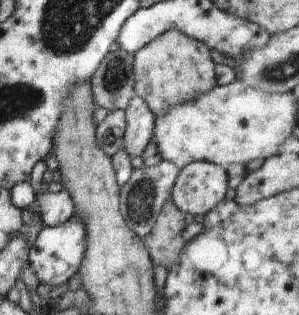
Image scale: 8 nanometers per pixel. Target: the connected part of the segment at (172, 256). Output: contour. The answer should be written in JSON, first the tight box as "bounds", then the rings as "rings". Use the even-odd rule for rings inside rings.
{"bounds":[142,199,187,271],"rings":[[[172,199],[161,207],[156,226],[142,240],[149,251],[155,267],[163,266],[167,271],[179,263],[181,251],[185,247],[183,231],[187,229],[185,215],[174,205]]]}

